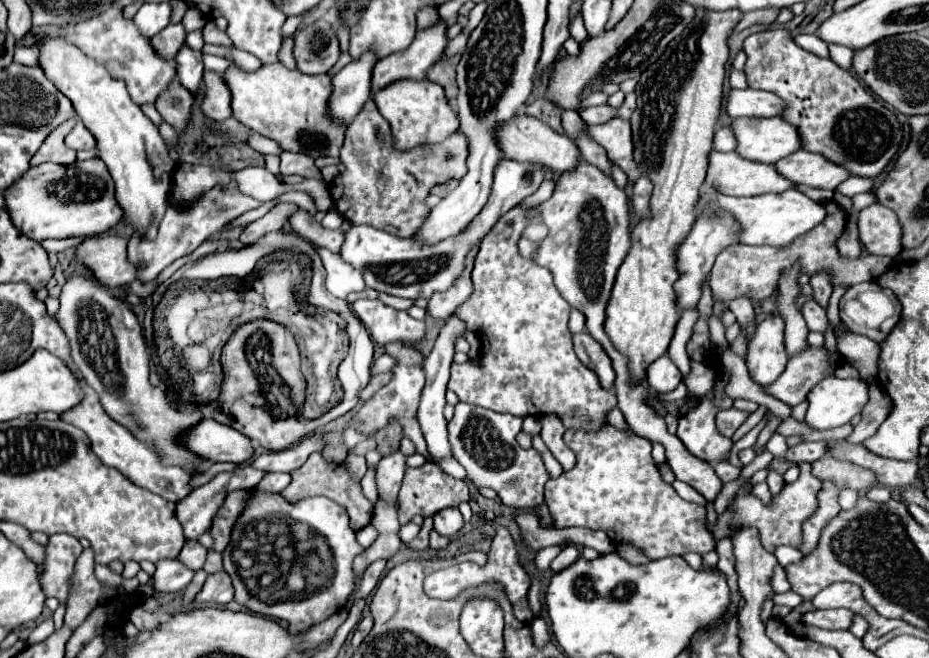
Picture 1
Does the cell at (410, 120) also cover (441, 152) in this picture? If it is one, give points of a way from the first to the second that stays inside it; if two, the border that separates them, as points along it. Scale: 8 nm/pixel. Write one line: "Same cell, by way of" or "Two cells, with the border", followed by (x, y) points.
Two cells, with the border (375, 103), (380, 113), (390, 123), (393, 146), (401, 152), (411, 151), (416, 147), (426, 146), (427, 144), (443, 143), (450, 135), (459, 130)

